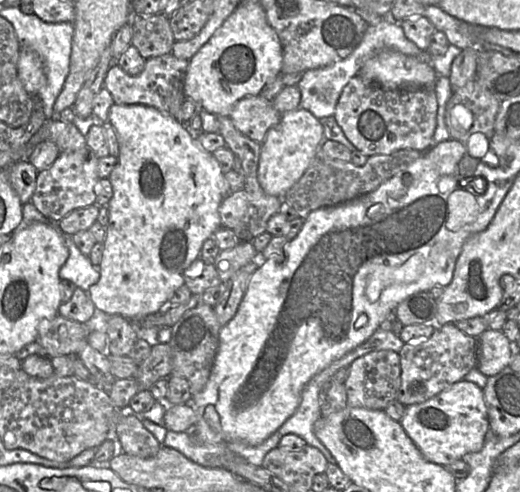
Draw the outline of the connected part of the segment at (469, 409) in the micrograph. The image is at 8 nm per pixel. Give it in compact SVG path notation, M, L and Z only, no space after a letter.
M458 381L423 403L406 406L400 424L425 459L447 466L484 446L489 417L483 389L471 381Z

